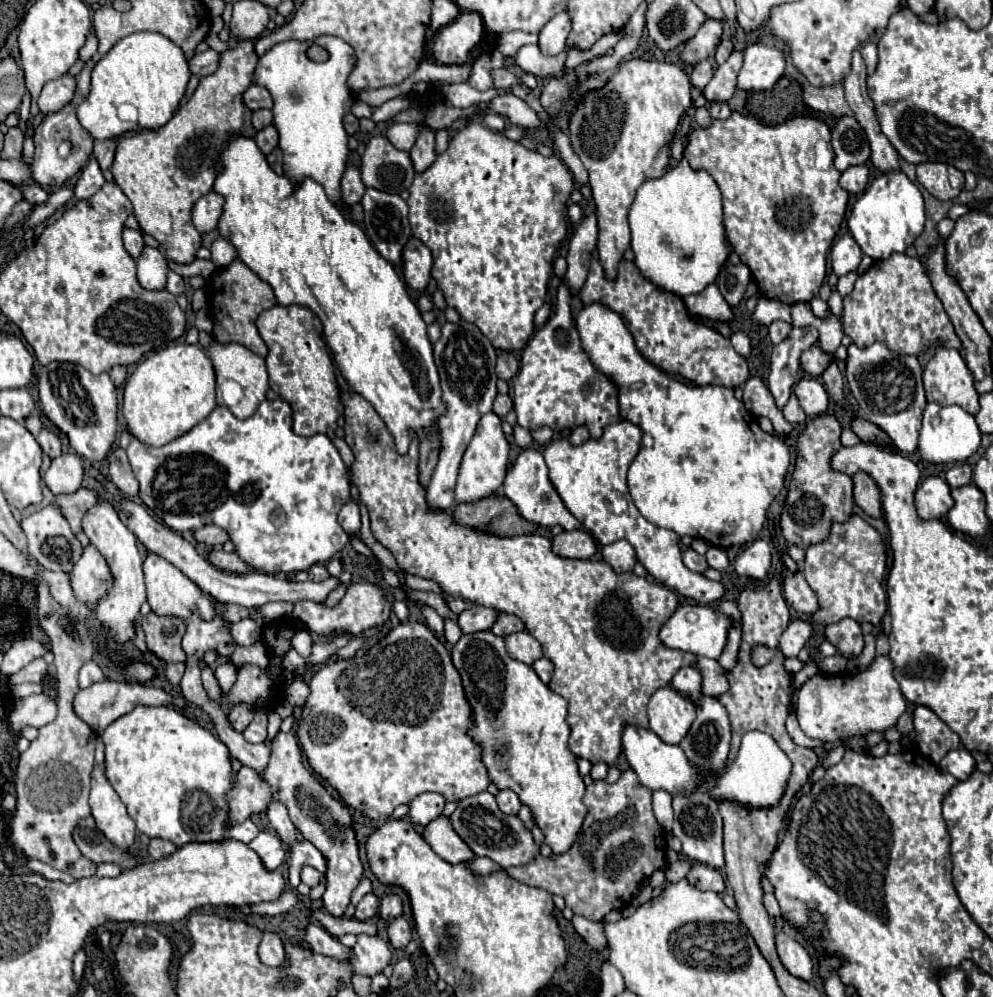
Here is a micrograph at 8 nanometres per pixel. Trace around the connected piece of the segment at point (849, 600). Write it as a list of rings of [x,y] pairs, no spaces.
[[[851,515],[845,523],[833,521],[829,537],[821,543],[809,545],[805,551],[803,575],[819,599],[819,609],[811,615],[813,621],[829,625],[851,617],[859,623],[869,621],[879,625],[883,613],[887,611],[885,573],[887,549],[881,533],[859,515]]]

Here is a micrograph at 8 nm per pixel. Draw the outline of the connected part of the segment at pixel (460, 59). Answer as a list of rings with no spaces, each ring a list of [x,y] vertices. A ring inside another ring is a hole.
[[[462,12],[457,21],[437,31],[433,45],[433,57],[443,65],[463,65],[469,59],[469,51],[481,41],[483,23],[481,15]]]

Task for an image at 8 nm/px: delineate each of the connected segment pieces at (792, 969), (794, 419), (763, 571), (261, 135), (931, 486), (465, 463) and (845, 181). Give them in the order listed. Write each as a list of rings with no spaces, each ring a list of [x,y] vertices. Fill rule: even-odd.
[[[777,933],[775,943],[777,943],[779,959],[781,959],[781,963],[785,965],[785,969],[787,969],[791,975],[799,977],[799,979],[811,981],[813,961],[811,961],[807,949],[805,949],[799,941],[795,941],[791,935],[787,935],[787,933]]]
[[[791,393],[791,397],[789,397],[789,401],[787,401],[787,405],[783,407],[783,415],[785,415],[785,419],[787,421],[791,421],[791,423],[805,423],[807,421],[807,415],[803,413],[803,409],[799,407],[799,401],[797,401],[797,397]]]
[[[757,539],[745,547],[735,559],[737,575],[765,581],[771,573],[771,547],[767,541]]]
[[[273,125],[261,129],[261,131],[255,135],[255,143],[257,143],[257,147],[259,147],[259,151],[261,151],[263,155],[269,155],[269,153],[277,147],[277,143],[279,143],[277,129],[275,129]]]
[[[927,477],[915,493],[915,509],[921,519],[943,519],[953,507],[949,485],[943,477]]]
[[[491,411],[481,417],[477,431],[463,455],[459,477],[457,477],[457,487],[455,487],[455,501],[471,503],[471,501],[479,501],[483,497],[493,495],[499,489],[499,485],[503,485],[503,479],[507,473],[507,461],[509,461],[509,443],[501,429],[501,417],[497,417]]]
[[[865,165],[849,167],[847,171],[841,173],[841,179],[839,179],[839,185],[847,193],[855,193],[855,195],[859,195],[861,191],[865,191],[867,183],[869,183],[869,171],[867,171]]]

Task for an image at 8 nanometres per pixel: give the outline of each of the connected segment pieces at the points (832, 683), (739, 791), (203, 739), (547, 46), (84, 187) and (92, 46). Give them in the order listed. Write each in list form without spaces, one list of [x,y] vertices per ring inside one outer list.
[[[876,656],[872,664],[861,673],[841,673],[841,675],[817,673],[817,677],[809,679],[797,693],[795,713],[803,733],[823,743],[837,743],[837,741],[847,741],[849,737],[867,737],[873,731],[885,733],[887,729],[895,727],[897,719],[905,713],[907,703],[901,695],[899,683],[895,681],[893,669],[893,663],[888,656]]]
[[[749,731],[741,739],[733,765],[723,767],[717,773],[715,785],[707,791],[707,795],[711,799],[715,799],[717,803],[731,801],[731,803],[739,803],[749,809],[777,807],[781,797],[785,795],[785,787],[787,787],[791,769],[793,769],[793,765],[791,765],[789,757],[779,749],[779,745],[775,743],[775,739],[771,735],[765,735],[763,731]]]
[[[135,707],[131,713],[113,721],[101,737],[105,741],[107,779],[125,803],[137,831],[151,839],[167,839],[177,847],[191,841],[213,843],[227,837],[227,793],[235,787],[235,773],[231,769],[231,753],[225,743],[171,707]]]
[[[557,13],[539,33],[539,47],[545,55],[557,55],[565,49],[565,39],[571,31],[569,13]]]
[[[91,156],[87,162],[87,167],[81,171],[81,177],[75,183],[75,189],[73,189],[75,191],[75,199],[89,199],[89,197],[93,197],[101,189],[103,183],[105,183],[103,173],[101,173],[96,159]]]
[[[89,33],[85,47],[79,51],[79,57],[81,57],[83,61],[89,61],[95,53],[97,53],[97,37],[95,37],[95,33]]]

